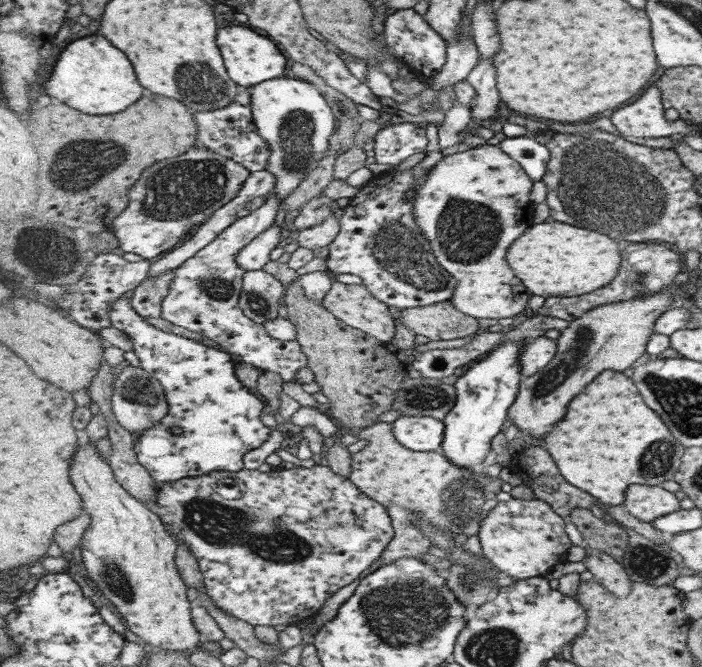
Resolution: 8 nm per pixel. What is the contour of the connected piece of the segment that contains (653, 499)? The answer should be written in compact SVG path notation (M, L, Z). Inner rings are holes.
M631 485L624 504L631 515L649 523L681 510L681 500L662 485Z

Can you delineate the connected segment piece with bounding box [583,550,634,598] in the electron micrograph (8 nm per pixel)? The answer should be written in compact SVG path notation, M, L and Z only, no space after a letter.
M595 550L583 562L588 566L594 579L615 596L627 598L631 594L634 583L624 566L613 556Z

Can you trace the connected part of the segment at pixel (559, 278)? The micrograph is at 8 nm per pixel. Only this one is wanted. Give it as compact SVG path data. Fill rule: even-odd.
M549 219L535 223L522 236L507 252L507 261L533 295L549 298L594 293L613 282L623 266L623 240L596 230Z

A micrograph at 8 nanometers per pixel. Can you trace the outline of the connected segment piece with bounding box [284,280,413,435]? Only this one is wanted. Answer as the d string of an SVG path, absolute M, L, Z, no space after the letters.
M298 280L286 286L284 302L288 318L297 326L296 340L307 355L314 380L329 399L329 414L340 422L342 432L357 435L359 430L381 422L379 416L391 410L403 381L413 373L411 357L399 346L382 342L337 318L322 301L307 297Z

